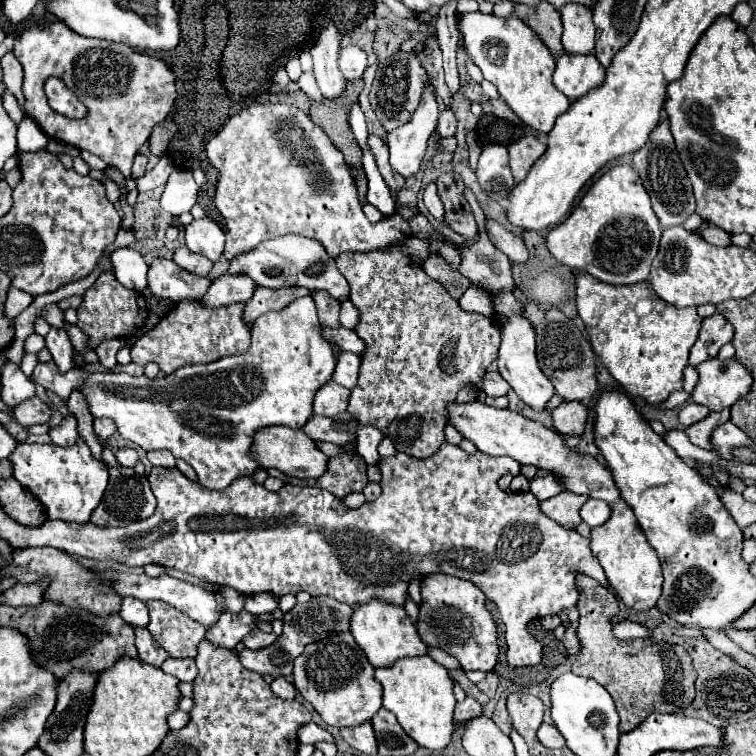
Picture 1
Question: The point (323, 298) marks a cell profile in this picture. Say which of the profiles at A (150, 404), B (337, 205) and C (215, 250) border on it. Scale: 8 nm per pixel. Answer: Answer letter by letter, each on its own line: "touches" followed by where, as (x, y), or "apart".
A: touches (316, 311)
B: apart
C: apart

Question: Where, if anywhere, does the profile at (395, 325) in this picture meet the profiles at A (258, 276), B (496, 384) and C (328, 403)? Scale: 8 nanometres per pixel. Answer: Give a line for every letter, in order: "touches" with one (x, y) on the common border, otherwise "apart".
A: touches (343, 277)
B: touches (482, 379)
C: touches (348, 400)

